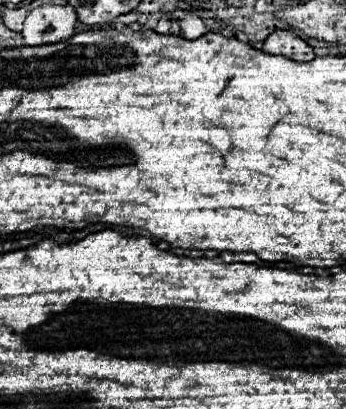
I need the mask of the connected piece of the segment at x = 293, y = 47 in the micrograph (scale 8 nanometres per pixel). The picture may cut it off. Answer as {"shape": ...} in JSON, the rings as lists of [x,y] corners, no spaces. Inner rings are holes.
{"shape":[[[274,30],[266,40],[262,50],[266,54],[278,54],[296,62],[310,62],[316,54],[310,44],[306,44],[292,30]]]}

